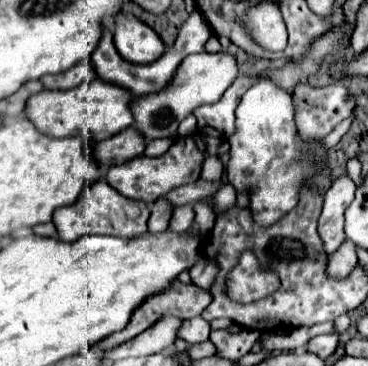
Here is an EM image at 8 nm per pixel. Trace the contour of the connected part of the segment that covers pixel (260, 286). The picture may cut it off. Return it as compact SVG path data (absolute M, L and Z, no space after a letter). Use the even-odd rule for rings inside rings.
M243 253L237 267L227 275L227 293L239 303L251 303L271 295L279 287L279 279L271 271L259 269L253 253Z

